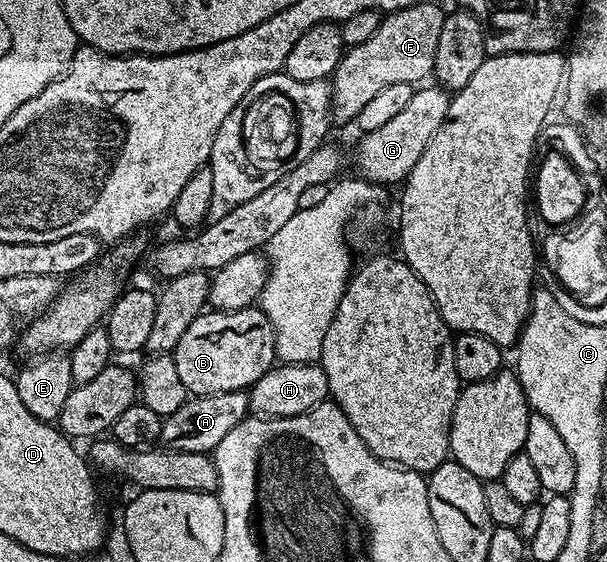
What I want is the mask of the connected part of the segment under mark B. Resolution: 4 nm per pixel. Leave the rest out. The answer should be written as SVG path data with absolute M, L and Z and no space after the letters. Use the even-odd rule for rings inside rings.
M259 307L227 311L226 313L220 311L200 313L195 319L195 323L191 323L191 327L187 327L187 332L184 333L183 339L179 339L172 354L183 387L189 394L198 397L223 391L248 390L268 369L273 368L277 356L273 328L267 315Z

